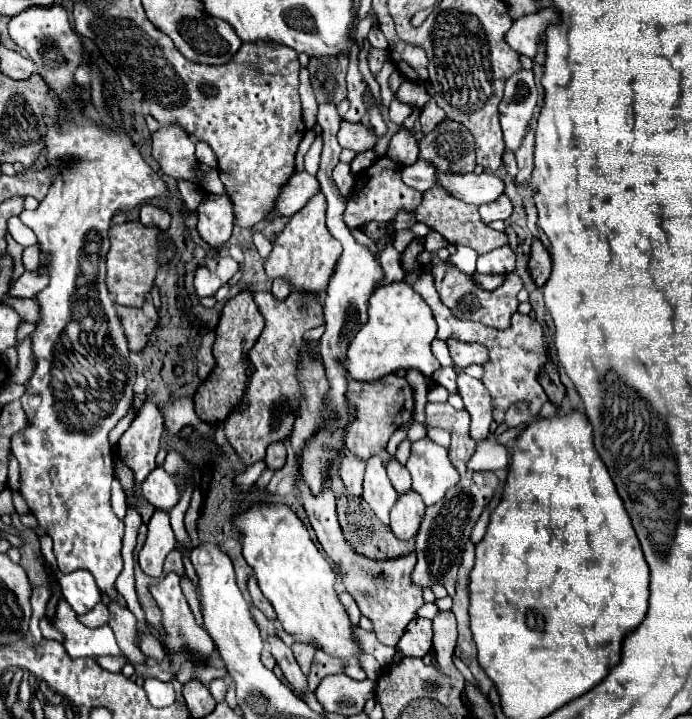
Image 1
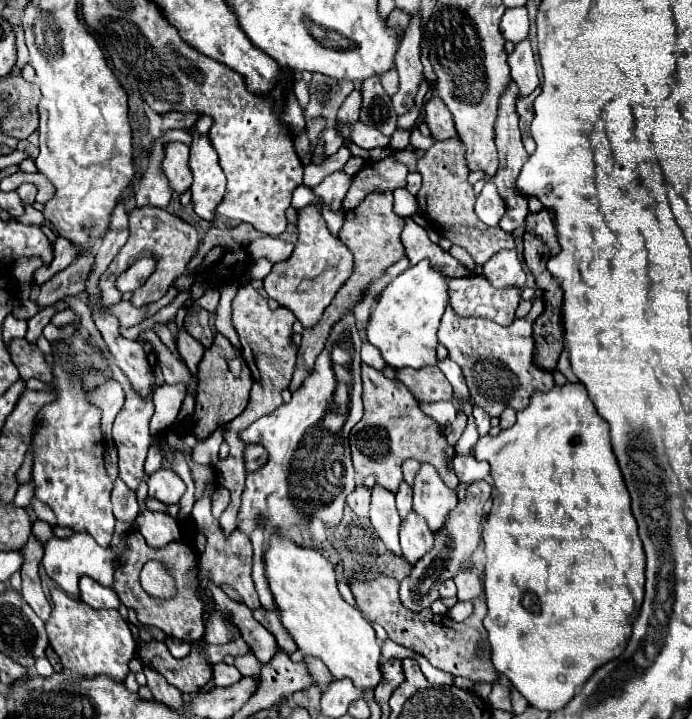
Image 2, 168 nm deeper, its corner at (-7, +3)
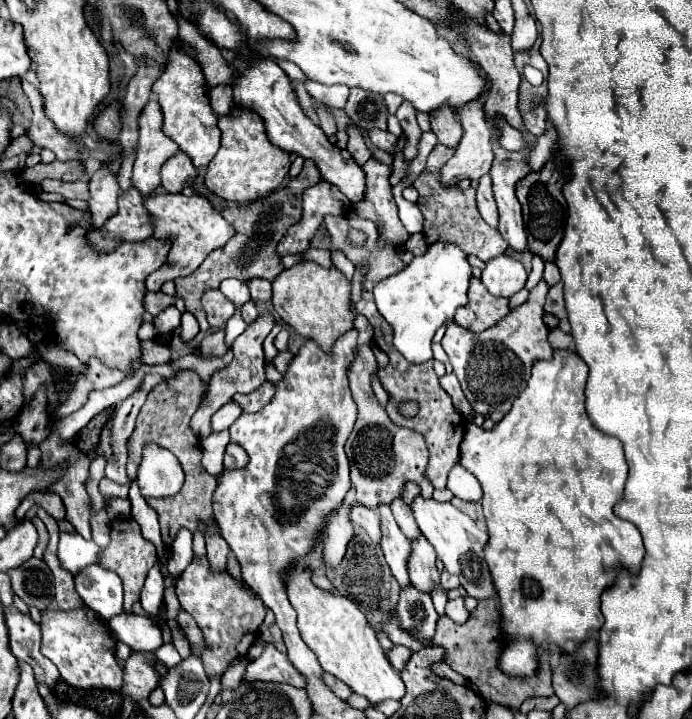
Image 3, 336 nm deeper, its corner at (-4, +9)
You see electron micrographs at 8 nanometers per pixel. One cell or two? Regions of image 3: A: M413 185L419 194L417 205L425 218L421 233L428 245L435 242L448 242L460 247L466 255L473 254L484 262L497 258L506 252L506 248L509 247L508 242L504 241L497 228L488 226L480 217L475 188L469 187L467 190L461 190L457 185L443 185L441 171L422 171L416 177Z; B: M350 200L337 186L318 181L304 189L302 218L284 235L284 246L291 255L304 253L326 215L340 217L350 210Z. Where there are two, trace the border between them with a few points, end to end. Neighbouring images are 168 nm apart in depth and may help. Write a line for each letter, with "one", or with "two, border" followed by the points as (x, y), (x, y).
A: one
B: one

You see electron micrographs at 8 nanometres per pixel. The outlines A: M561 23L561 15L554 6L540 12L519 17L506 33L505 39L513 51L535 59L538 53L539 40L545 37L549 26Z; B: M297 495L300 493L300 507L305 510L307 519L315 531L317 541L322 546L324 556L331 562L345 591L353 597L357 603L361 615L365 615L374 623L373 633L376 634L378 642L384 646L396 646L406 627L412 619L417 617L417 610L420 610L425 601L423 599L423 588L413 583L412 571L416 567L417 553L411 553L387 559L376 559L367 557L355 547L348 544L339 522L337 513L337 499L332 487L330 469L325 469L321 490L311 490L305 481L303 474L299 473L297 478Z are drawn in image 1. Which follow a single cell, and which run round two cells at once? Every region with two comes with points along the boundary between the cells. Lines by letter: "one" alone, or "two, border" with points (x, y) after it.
A: one
B: one

